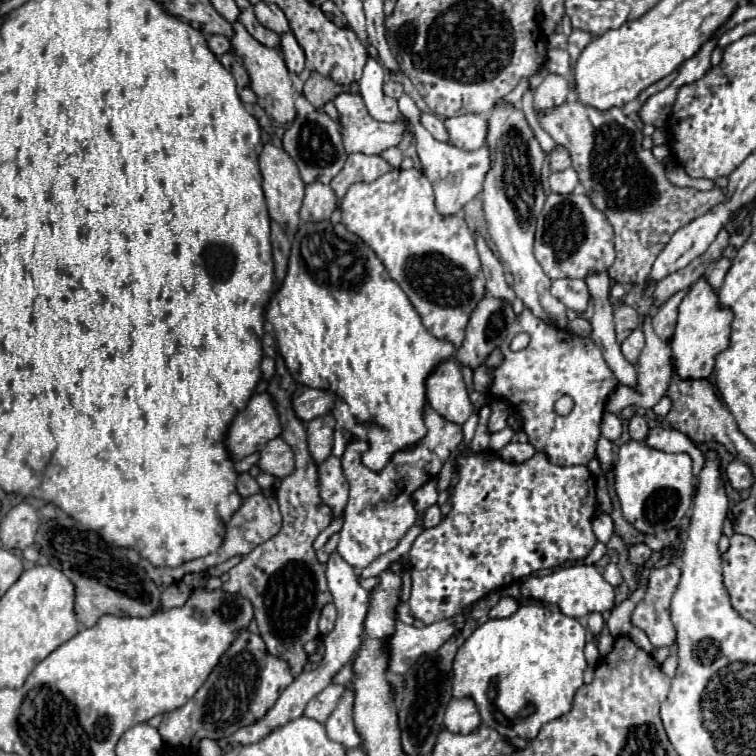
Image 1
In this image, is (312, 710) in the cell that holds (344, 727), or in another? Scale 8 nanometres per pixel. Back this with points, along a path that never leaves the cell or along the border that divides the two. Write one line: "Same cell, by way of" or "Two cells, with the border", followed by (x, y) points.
Two cells, with the border (324, 724), (328, 721), (330, 714), (336, 709), (336, 706), (338, 706), (346, 686)

